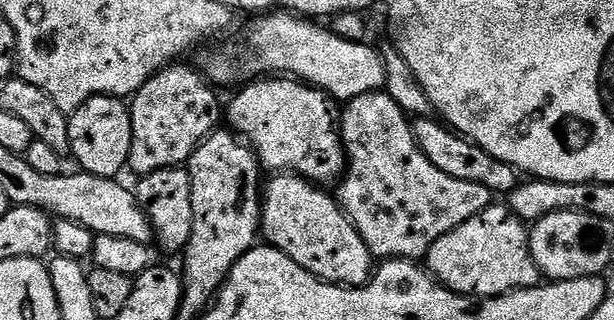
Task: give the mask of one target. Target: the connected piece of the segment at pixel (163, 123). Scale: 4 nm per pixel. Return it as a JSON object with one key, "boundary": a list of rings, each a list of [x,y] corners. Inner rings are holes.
{"boundary":[[[171,64],[166,68],[157,71],[153,74],[147,83],[143,85],[135,93],[135,95],[130,99],[129,109],[131,111],[131,123],[133,124],[133,140],[131,141],[131,151],[129,152],[129,160],[127,161],[130,173],[135,173],[135,176],[142,176],[144,174],[152,174],[158,170],[174,170],[176,168],[182,167],[184,164],[190,160],[193,156],[193,152],[198,146],[200,146],[206,138],[215,133],[217,127],[221,122],[221,102],[219,106],[219,98],[215,93],[217,93],[216,87],[212,85],[210,81],[202,73],[199,74],[191,66],[179,66],[180,64]]]}

